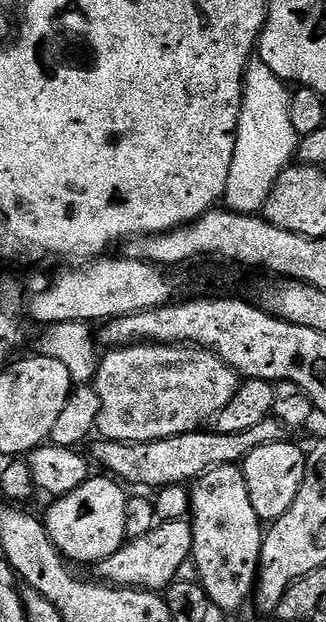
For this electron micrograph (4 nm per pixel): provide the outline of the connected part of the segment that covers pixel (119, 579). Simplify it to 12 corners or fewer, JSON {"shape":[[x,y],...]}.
{"shape":[[187,519],[159,521],[94,564],[108,587],[166,592],[188,566]]}

